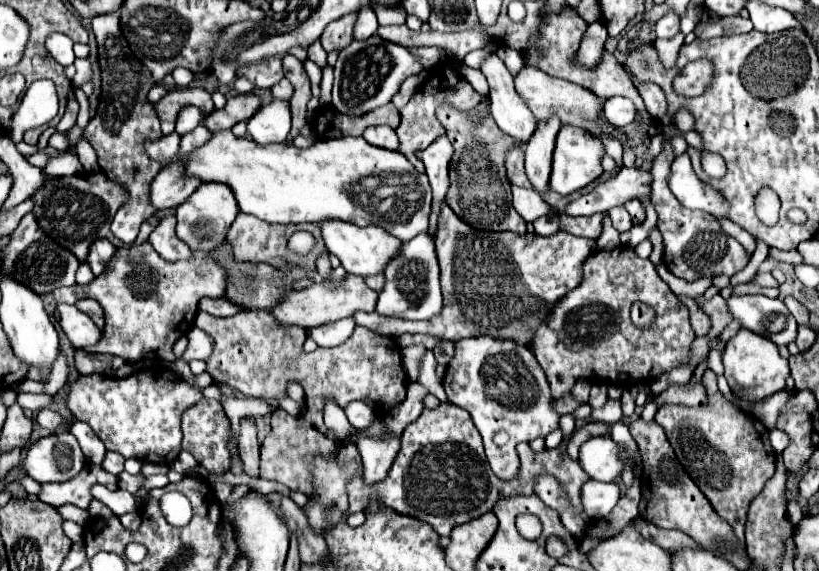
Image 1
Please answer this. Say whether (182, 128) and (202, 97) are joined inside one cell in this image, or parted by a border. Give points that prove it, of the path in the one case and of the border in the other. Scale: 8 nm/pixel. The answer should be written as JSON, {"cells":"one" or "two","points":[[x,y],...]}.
{"cells":"two","points":[[176,131],[177,118],[179,112],[184,107],[196,106],[202,112],[203,118]]}

